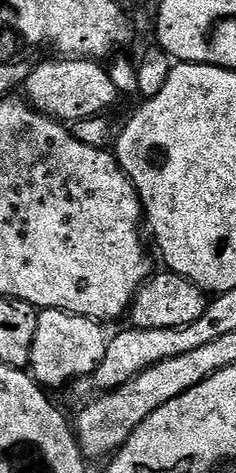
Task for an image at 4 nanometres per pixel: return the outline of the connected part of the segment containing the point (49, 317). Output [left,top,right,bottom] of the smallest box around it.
[31,308,109,389]

